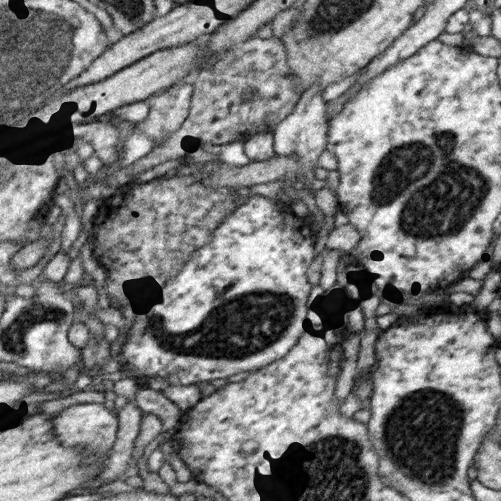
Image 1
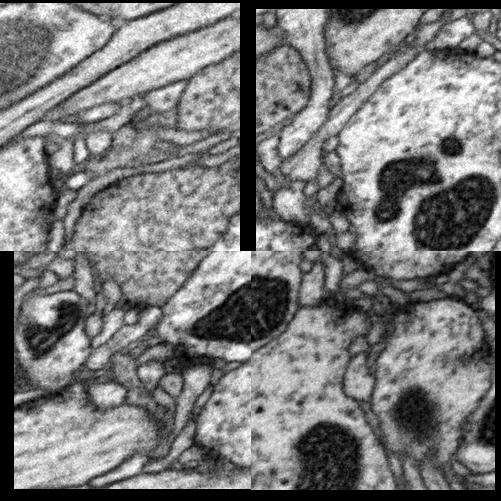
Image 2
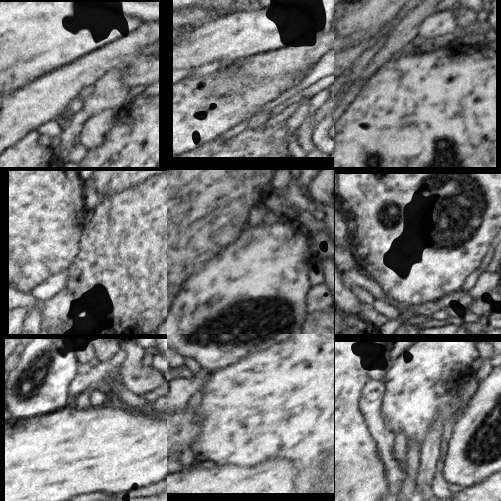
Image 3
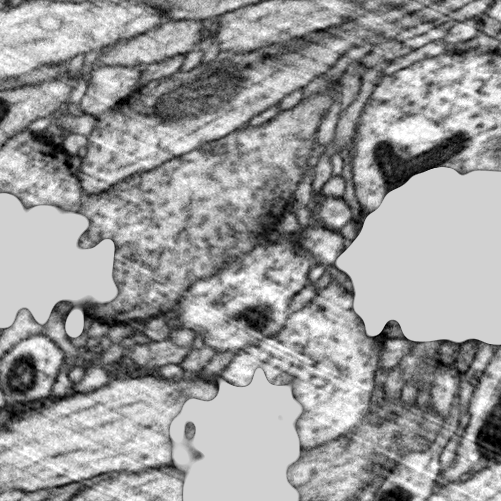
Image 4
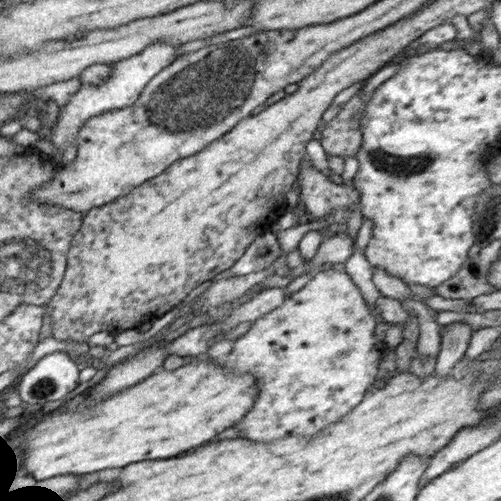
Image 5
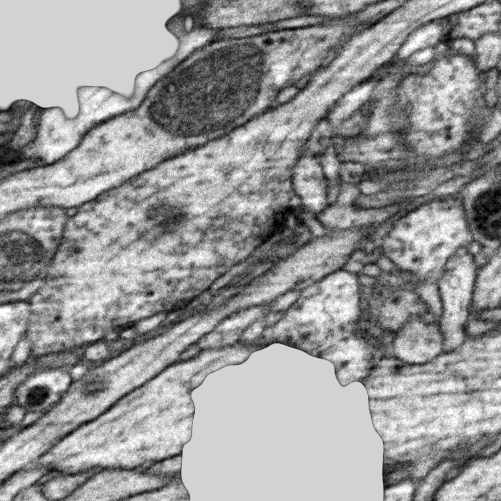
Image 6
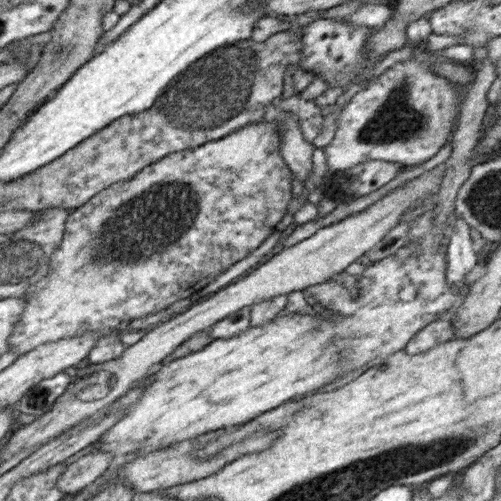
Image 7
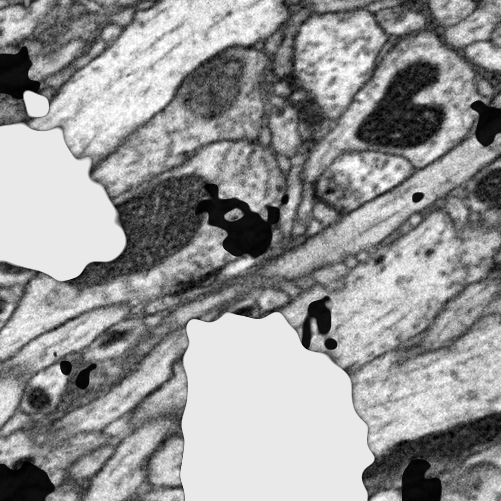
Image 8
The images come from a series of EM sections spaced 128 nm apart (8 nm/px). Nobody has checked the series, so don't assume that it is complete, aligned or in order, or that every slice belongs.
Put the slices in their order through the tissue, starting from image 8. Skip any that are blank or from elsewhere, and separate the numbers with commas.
8, 7, 6, 5, 4, 3, 2, 1

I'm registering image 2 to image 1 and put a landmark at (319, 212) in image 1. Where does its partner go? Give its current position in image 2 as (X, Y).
(324, 221)

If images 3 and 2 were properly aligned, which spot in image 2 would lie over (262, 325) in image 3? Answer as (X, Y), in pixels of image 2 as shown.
(256, 306)

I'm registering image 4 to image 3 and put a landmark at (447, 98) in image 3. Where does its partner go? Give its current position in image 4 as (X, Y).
(466, 94)

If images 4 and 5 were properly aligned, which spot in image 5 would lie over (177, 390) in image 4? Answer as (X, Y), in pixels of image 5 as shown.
(169, 391)

